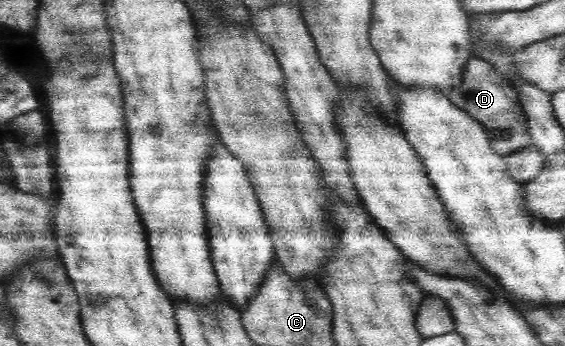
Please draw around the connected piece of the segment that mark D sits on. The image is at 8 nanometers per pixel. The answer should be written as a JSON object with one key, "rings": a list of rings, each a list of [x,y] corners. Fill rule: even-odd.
{"rings":[[[472,55],[466,64],[460,86],[454,87],[446,96],[453,105],[484,126],[496,154],[506,156],[507,153],[532,145],[529,125],[519,103],[516,88],[489,62]]]}

